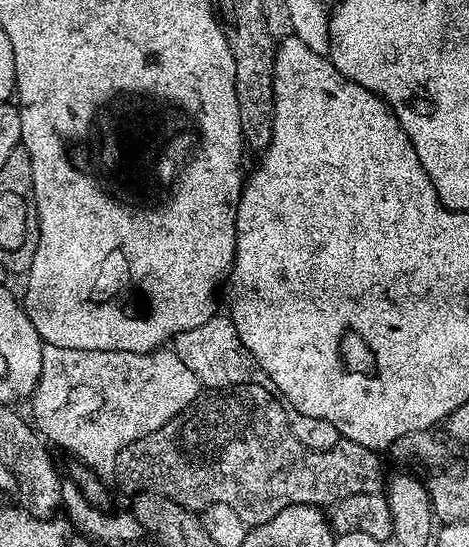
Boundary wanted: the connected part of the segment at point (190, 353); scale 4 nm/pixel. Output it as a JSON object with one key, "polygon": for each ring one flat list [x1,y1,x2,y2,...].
{"polygon":[[215,314,204,326,189,328,172,341,172,350,196,374,199,385,206,390,235,388,241,384,267,386,266,371,252,358,250,351,240,342,240,334,236,334,236,326,226,314]]}

